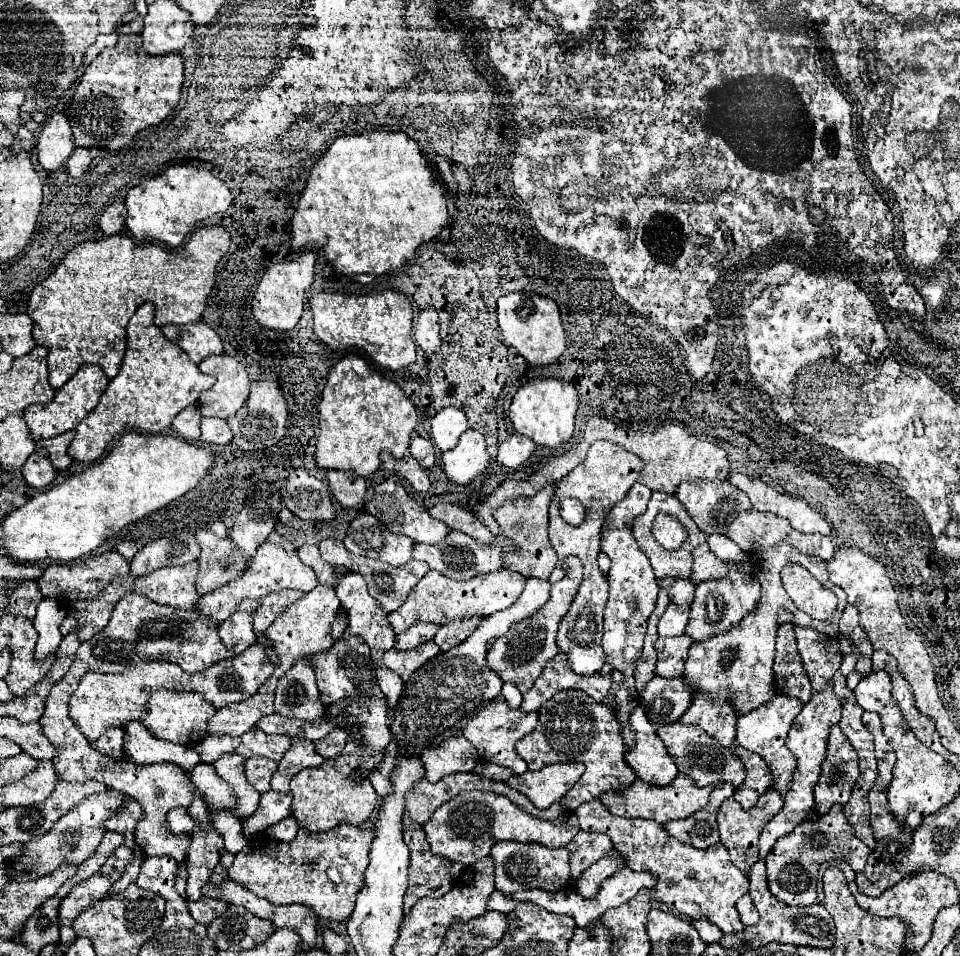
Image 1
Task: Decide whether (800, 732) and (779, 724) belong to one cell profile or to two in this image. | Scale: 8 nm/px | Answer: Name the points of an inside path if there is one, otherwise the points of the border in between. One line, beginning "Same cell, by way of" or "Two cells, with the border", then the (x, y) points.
Two cells, with the border (784, 801), (790, 791), (794, 774), (797, 772), (797, 760), (786, 746), (785, 741), (796, 716), (804, 708), (804, 704)

